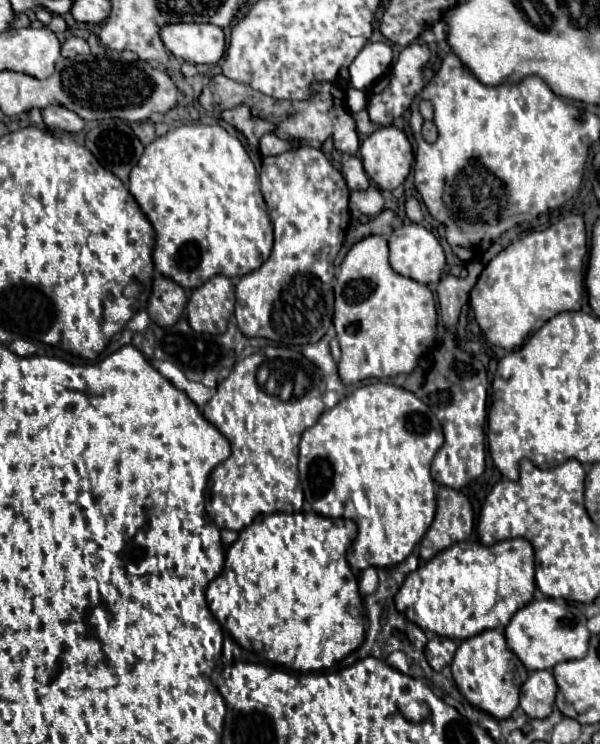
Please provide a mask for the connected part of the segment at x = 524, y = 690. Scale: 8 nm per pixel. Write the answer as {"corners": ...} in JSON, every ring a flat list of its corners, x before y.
{"corners":[[550,670,530,672,520,688,520,708,530,718,546,718,554,708,558,686]]}

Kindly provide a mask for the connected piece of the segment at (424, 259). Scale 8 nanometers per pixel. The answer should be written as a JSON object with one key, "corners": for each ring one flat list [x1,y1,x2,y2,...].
{"corners":[[414,222,402,224,388,238,388,248,390,248,390,266,402,276,412,278,420,284,440,282,440,278,444,276,444,270,446,270,444,250,442,250,440,242,436,240,436,236,432,232,428,232,424,226,414,224]]}

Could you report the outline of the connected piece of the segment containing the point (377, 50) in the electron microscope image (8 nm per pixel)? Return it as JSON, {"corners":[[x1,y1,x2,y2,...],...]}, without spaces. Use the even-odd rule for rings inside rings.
{"corners":[[368,42,348,66,350,84,358,90,372,86,392,64,392,48,384,42]]}

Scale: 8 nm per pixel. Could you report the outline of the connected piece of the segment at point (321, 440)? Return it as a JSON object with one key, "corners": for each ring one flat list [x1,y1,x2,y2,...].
{"corners":[[374,382,356,388,334,408,324,410,318,422,300,440,300,482,304,496,314,512,329,518,354,520,358,536,348,550,348,564,364,570,366,566,400,564,430,528,436,512,436,490,430,476,434,454,444,442,438,418,412,392]]}

